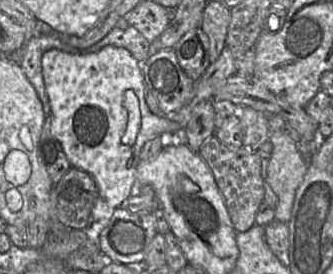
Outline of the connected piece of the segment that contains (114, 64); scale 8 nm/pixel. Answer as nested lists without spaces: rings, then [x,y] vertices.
[[[105,46],[97,52],[68,53],[46,51],[41,59],[46,94],[51,110],[51,133],[60,143],[71,167],[90,174],[98,187],[98,197],[91,212],[91,229],[101,230],[113,212],[135,192],[136,166],[144,144],[164,133],[182,134],[184,129],[172,118],[151,113],[146,104],[145,82],[141,64],[125,48]]]

